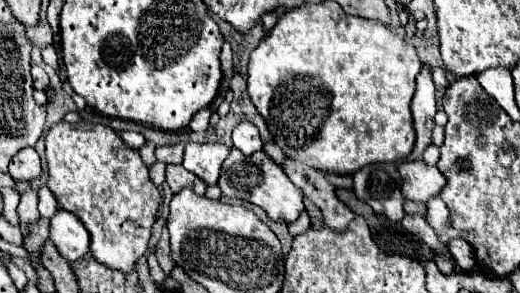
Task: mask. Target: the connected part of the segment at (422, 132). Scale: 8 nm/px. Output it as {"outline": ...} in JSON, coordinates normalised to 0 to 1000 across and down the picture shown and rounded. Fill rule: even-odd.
{"outline":[[[813,222],[813,235],[802,256],[802,311],[790,345],[790,386],[794,386],[794,433],[798,433],[798,502],[783,549],[802,549],[817,502],[829,488],[829,440],[833,440],[833,399],[840,386],[837,365],[837,297],[829,235]]]}

